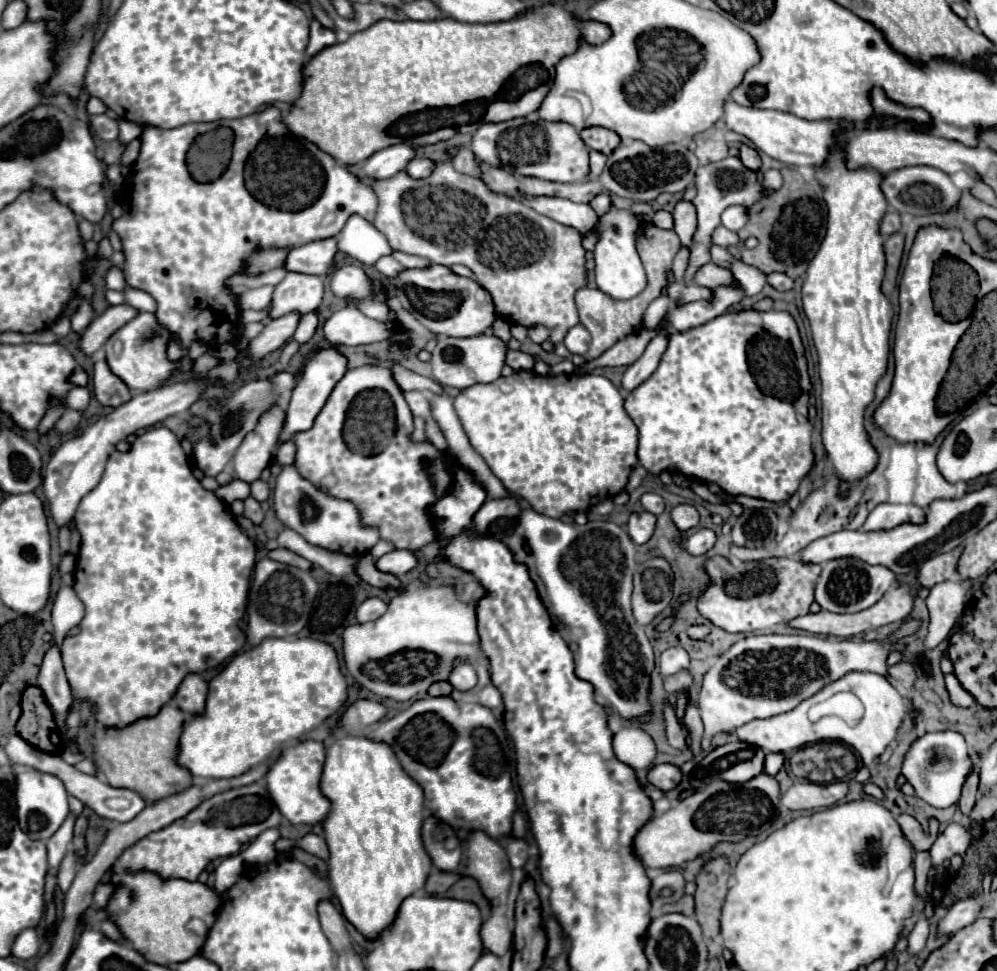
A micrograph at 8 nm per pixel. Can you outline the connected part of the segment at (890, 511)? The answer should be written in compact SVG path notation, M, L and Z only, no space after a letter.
M878 504L866 518L862 530L888 530L902 522L924 522L924 510L914 504Z

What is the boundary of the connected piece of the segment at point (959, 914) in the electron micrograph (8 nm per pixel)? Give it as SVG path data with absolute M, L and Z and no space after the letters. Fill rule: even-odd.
M966 898L966 900L960 900L956 902L948 914L938 922L936 926L936 936L952 936L956 934L958 930L970 926L978 914L980 914L980 902L976 898Z

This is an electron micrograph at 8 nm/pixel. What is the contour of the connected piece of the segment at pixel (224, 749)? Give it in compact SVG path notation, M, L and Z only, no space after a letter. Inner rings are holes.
M266 638L262 644L236 654L228 666L220 670L208 682L208 698L206 710L200 714L192 714L180 734L178 742L178 766L186 768L194 776L202 778L234 778L248 772L252 766L262 762L274 748L282 742L298 738L322 724L328 716L332 716L346 700L346 680L340 672L340 664L336 652L320 640L312 638Z

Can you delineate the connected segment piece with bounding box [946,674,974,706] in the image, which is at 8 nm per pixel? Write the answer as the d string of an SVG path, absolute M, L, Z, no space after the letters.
M954 674L946 676L946 690L948 690L948 696L952 698L952 702L956 702L956 706L972 706L974 704L974 698L960 686L960 682Z

